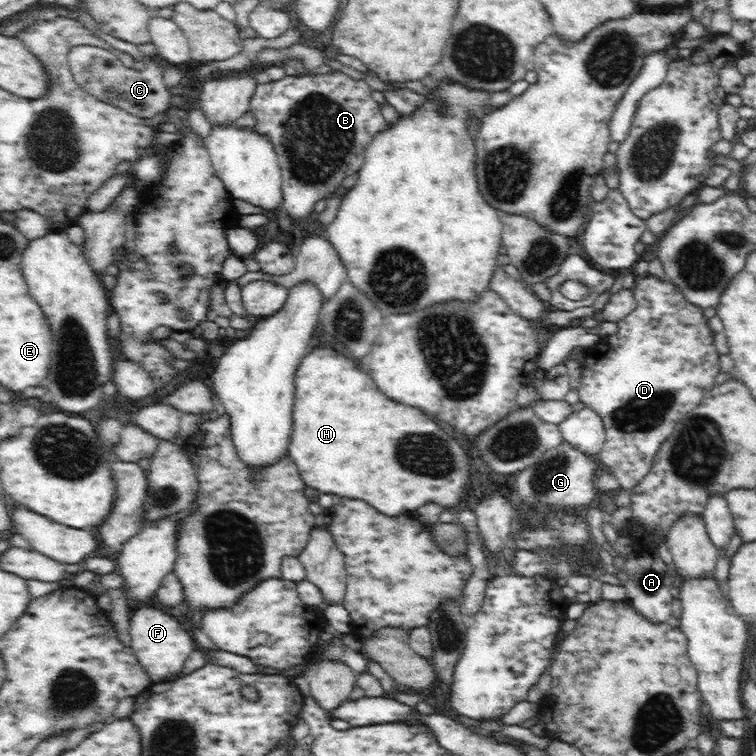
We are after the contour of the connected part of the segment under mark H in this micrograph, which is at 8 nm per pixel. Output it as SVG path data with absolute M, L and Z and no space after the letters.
M326 346L307 351L295 372L292 438L288 444L289 456L297 465L301 478L320 493L340 494L342 499L366 500L388 516L416 510L428 500L454 506L456 500L464 498L468 484L468 456L462 446L452 438L448 429L430 420L426 413L422 414L418 408L400 408L402 404L384 400L376 388L361 364L344 352Z

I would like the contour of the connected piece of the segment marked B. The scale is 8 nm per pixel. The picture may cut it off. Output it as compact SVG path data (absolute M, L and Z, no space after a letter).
M328 71L327 73L328 74L304 73L294 74L292 76L287 75L283 80L278 80L278 82L259 84L249 104L249 110L256 116L256 124L253 130L256 130L257 134L264 134L264 136L267 136L269 142L271 142L274 149L276 149L282 173L283 183L281 189L284 193L281 206L288 210L288 214L290 214L292 218L304 218L304 216L308 216L308 214L312 212L312 208L314 208L312 204L314 204L316 200L326 198L326 194L330 194L330 192L334 192L334 190L338 188L338 184L340 184L342 178L346 178L346 176L358 172L364 162L364 152L367 151L367 147L371 144L371 140L378 132L383 131L388 124L386 119L382 116L379 103L372 99L370 95L373 90L369 84L366 84L364 80L353 80L350 76L347 76L341 71Z

